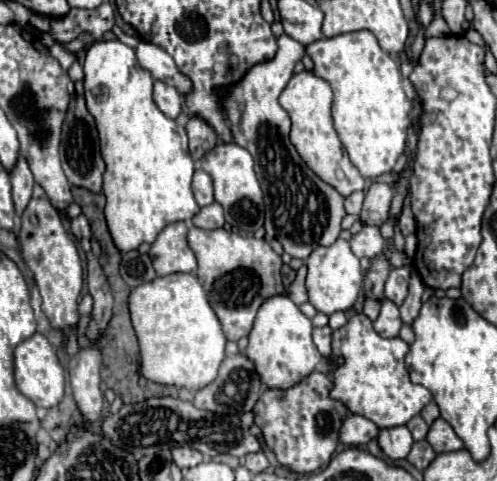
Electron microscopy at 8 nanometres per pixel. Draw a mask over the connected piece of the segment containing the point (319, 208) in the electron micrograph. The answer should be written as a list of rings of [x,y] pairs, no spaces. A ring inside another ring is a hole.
[[[288,34],[278,38],[278,52],[272,60],[256,64],[224,98],[224,112],[232,126],[234,142],[248,150],[254,158],[254,170],[264,192],[266,234],[276,238],[284,252],[292,258],[306,260],[314,248],[330,246],[340,236],[340,222],[346,214],[344,198],[330,184],[318,178],[296,152],[290,142],[290,118],[278,104],[278,96],[286,88],[294,64],[302,60],[306,48]]]

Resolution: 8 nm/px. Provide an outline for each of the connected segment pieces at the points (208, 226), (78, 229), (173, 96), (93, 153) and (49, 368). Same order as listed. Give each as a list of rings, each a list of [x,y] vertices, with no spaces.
[[[218,202],[200,208],[200,212],[192,218],[192,224],[202,228],[202,230],[216,230],[224,226],[224,214],[222,214],[222,206]]]
[[[80,214],[78,218],[72,218],[72,234],[76,236],[76,240],[90,238],[90,224],[84,214]]]
[[[160,80],[154,82],[154,102],[156,106],[168,116],[168,118],[176,118],[180,114],[180,106],[182,106],[182,98],[180,92],[174,86],[168,86]]]
[[[74,96],[66,118],[62,126],[62,142],[60,142],[60,160],[66,178],[70,180],[72,186],[86,188],[90,192],[100,192],[102,190],[102,176],[104,176],[104,160],[100,156],[100,142],[98,142],[98,132],[92,114],[86,108],[84,96]]]
[[[34,334],[28,340],[20,342],[14,350],[14,378],[16,388],[34,402],[36,408],[52,408],[64,396],[64,368],[58,362],[56,352],[42,334]]]

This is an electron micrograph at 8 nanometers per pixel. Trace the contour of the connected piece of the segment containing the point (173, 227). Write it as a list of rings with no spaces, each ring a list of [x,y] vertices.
[[[176,222],[166,226],[150,248],[150,260],[158,276],[196,272],[196,256],[186,240],[186,224]]]

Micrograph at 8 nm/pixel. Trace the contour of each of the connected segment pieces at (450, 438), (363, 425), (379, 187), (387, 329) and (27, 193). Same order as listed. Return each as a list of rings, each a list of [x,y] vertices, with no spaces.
[[[444,418],[434,420],[434,424],[430,426],[430,432],[428,432],[426,440],[428,440],[430,446],[436,450],[436,454],[464,448],[462,440],[456,436],[456,432],[452,430],[452,426],[450,426]]]
[[[350,414],[340,426],[340,442],[346,446],[366,446],[370,440],[378,436],[378,428],[364,416]]]
[[[372,182],[372,186],[366,192],[366,198],[364,198],[364,206],[362,206],[362,212],[360,212],[360,222],[354,222],[350,232],[356,234],[364,226],[380,226],[388,218],[390,200],[392,200],[390,184]]]
[[[384,300],[382,308],[380,308],[380,316],[374,322],[374,330],[384,338],[394,338],[394,336],[398,336],[400,328],[402,328],[402,320],[398,314],[398,306],[390,300]]]
[[[18,156],[14,168],[10,170],[10,182],[12,182],[12,198],[16,204],[16,212],[22,214],[32,196],[32,186],[34,186],[34,178],[24,156]]]

